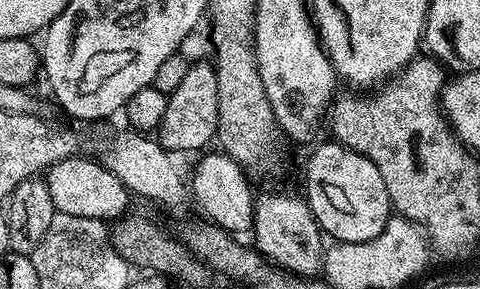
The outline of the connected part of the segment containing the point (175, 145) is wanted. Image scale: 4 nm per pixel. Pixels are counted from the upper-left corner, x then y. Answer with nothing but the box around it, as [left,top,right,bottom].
[156,62,218,151]

